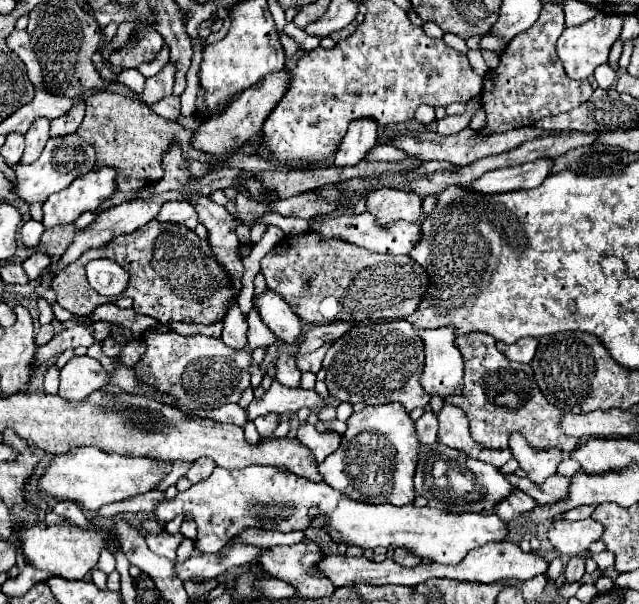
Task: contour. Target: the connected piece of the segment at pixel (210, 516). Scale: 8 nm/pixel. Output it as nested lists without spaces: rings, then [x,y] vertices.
[[[247,466],[247,468],[215,468],[213,474],[193,484],[189,490],[179,492],[171,502],[163,500],[155,508],[155,516],[161,522],[169,522],[169,516],[179,516],[189,512],[197,522],[197,548],[205,554],[219,552],[233,536],[237,536],[247,526],[295,532],[309,526],[307,508],[315,504],[321,514],[327,516],[327,526],[333,542],[347,542],[361,548],[407,548],[409,552],[441,562],[457,564],[473,548],[483,546],[485,542],[497,542],[507,538],[507,524],[495,514],[449,514],[435,508],[415,508],[409,506],[391,506],[391,504],[363,504],[343,496],[339,490],[331,488],[325,482],[309,482],[291,472],[279,472],[273,466]]]

